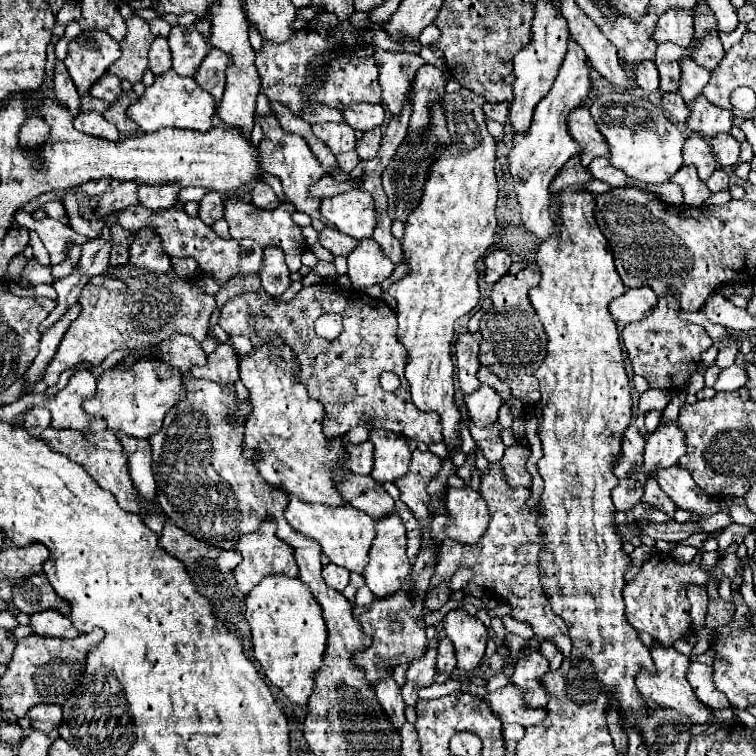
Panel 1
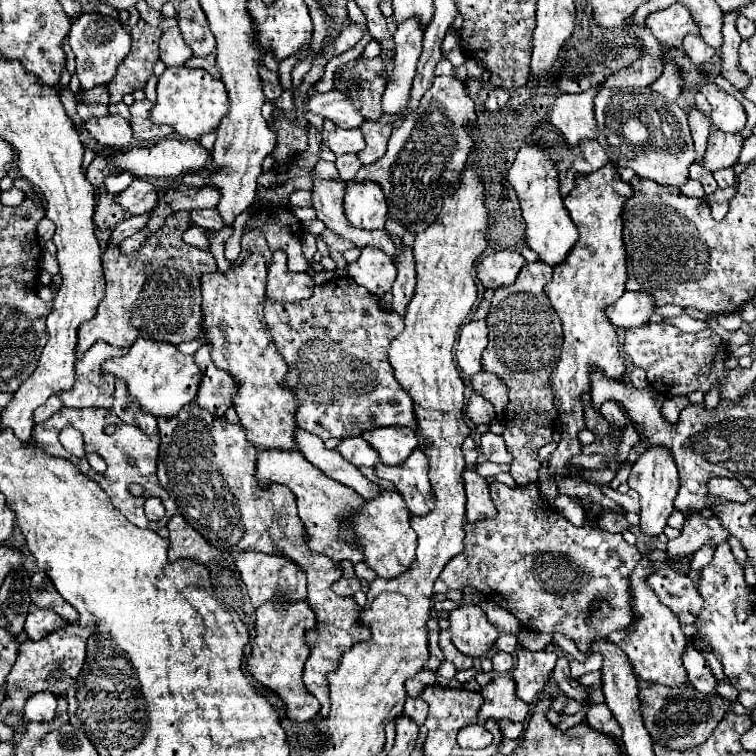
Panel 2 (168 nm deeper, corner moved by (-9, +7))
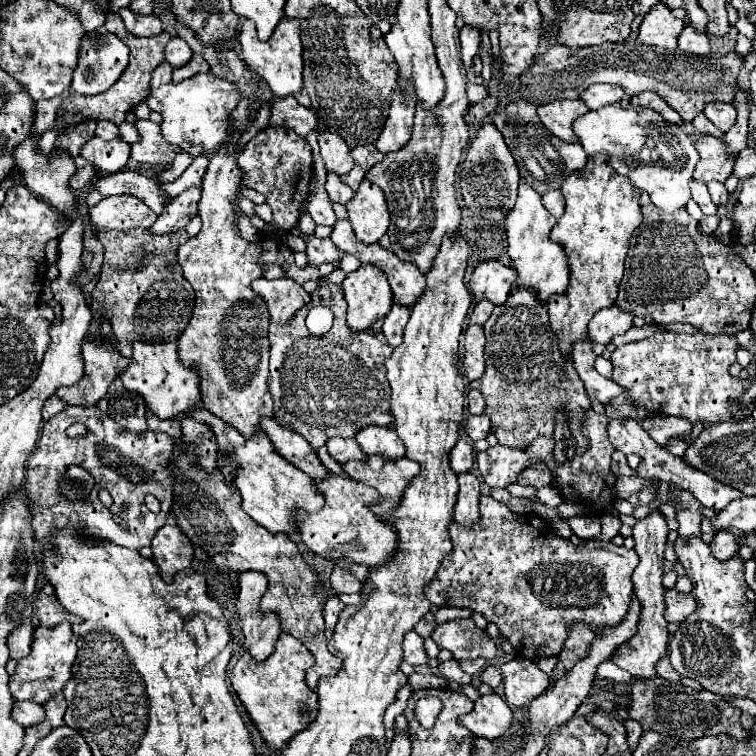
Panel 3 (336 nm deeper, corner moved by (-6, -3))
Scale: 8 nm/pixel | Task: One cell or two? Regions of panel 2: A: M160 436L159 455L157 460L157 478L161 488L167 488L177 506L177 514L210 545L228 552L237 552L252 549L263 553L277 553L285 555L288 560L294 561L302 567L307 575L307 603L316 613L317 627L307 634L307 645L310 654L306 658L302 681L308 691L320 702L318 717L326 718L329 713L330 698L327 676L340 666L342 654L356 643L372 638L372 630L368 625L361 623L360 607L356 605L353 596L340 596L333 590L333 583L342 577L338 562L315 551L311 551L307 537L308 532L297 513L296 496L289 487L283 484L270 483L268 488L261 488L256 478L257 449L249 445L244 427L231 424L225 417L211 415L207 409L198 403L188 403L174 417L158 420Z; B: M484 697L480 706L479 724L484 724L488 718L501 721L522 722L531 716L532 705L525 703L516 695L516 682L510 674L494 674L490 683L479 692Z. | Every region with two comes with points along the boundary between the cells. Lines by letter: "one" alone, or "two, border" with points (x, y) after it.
A: one
B: one

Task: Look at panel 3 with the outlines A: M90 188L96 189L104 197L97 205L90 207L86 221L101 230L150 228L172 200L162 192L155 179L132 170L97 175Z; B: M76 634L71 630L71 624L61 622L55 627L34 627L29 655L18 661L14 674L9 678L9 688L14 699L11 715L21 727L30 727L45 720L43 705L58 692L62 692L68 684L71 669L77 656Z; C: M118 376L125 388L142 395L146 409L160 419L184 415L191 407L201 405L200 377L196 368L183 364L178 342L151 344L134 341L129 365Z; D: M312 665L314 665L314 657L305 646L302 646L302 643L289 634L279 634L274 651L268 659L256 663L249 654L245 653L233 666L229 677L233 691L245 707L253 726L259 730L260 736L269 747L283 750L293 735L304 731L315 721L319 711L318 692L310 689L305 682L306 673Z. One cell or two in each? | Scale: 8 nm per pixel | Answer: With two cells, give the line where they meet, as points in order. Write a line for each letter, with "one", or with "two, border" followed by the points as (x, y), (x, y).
A: two, border (104, 196), (117, 194), (136, 196), (157, 216)
B: two, border (14, 700), (30, 700), (42, 705)
C: one
D: one

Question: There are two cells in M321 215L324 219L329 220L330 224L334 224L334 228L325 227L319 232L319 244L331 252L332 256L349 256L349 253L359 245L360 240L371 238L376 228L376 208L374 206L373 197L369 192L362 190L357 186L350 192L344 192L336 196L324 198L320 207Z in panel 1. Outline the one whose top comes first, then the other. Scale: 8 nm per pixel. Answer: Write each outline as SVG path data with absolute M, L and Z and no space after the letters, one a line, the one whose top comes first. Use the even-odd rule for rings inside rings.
M360 186L324 198L320 212L336 230L357 241L371 238L374 234L377 212L373 197Z
M325 227L318 234L319 244L331 252L334 257L347 257L359 245L359 241L334 228Z

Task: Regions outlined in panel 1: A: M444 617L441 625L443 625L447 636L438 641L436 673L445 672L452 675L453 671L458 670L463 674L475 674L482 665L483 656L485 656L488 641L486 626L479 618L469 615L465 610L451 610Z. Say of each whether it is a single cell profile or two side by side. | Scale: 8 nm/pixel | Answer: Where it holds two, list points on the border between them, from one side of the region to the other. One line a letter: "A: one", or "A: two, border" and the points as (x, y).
A: two, border (447, 635), (453, 646), (455, 667), (457, 669)

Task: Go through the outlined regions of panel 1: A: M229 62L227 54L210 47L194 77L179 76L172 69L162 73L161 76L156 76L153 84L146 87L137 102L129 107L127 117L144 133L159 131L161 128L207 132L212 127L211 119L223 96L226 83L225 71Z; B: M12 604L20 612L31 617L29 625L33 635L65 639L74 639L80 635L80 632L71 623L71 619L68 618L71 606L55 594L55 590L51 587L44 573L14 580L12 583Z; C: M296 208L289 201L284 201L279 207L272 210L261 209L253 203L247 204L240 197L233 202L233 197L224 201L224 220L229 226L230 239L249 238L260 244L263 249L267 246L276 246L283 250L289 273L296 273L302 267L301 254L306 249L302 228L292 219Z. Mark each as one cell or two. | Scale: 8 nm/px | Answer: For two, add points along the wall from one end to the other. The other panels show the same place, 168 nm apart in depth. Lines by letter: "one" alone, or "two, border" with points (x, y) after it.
A: two, border (194, 77), (205, 90), (218, 102)
B: two, border (30, 616), (37, 611), (54, 609), (67, 617)
C: one

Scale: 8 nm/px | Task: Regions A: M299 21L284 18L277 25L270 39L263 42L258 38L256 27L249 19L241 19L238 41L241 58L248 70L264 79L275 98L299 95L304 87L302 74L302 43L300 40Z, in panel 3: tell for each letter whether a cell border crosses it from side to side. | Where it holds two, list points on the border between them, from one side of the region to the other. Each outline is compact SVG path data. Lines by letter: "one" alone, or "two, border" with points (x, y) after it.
A: one

